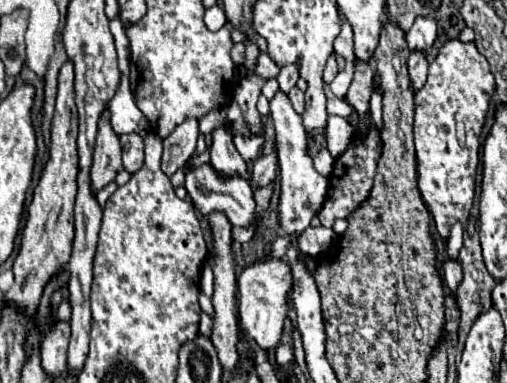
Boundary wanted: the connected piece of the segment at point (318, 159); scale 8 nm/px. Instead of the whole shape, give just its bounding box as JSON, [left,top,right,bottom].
[313,148,333,176]

